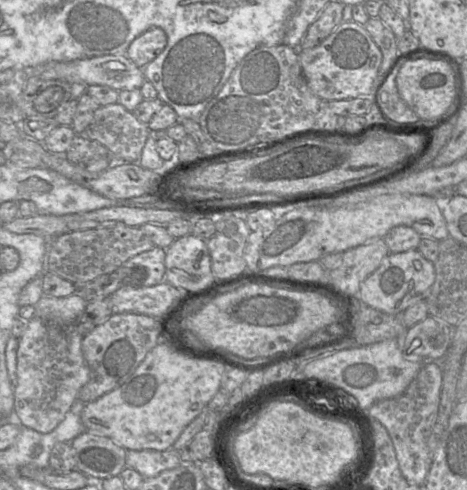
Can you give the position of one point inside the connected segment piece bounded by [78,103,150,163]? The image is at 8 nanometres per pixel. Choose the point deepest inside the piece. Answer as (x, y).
(116, 128)

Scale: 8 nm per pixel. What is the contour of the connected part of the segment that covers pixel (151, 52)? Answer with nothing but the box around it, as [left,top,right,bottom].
[126,27,166,67]

